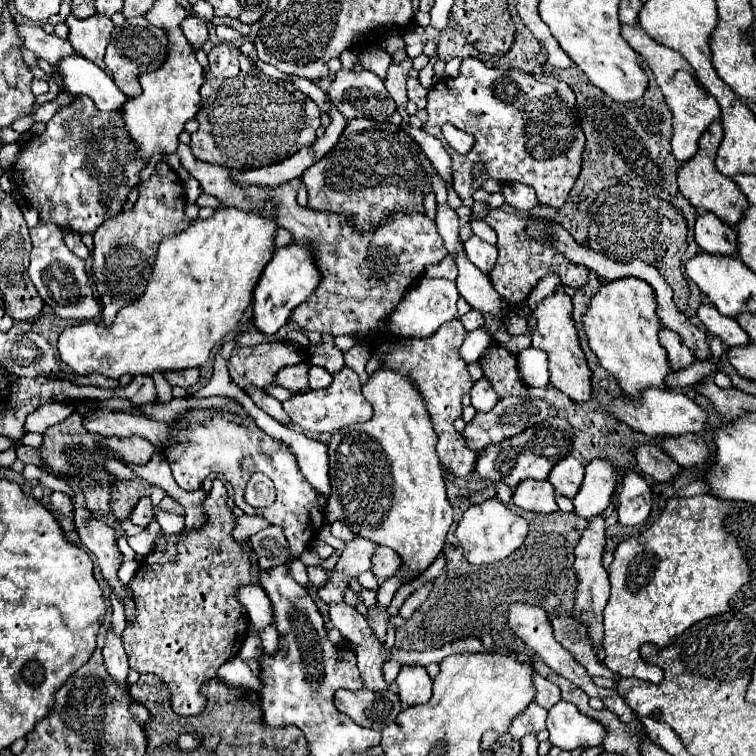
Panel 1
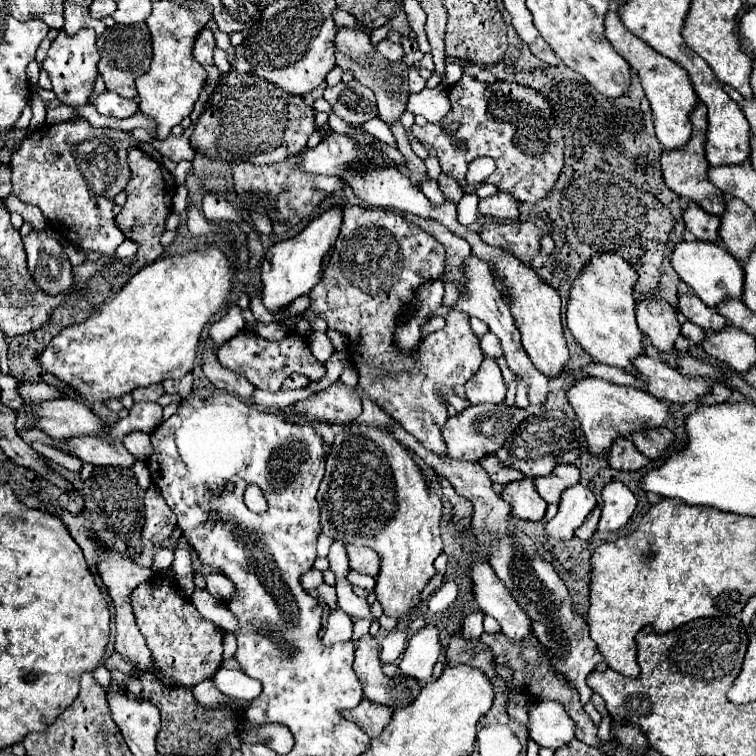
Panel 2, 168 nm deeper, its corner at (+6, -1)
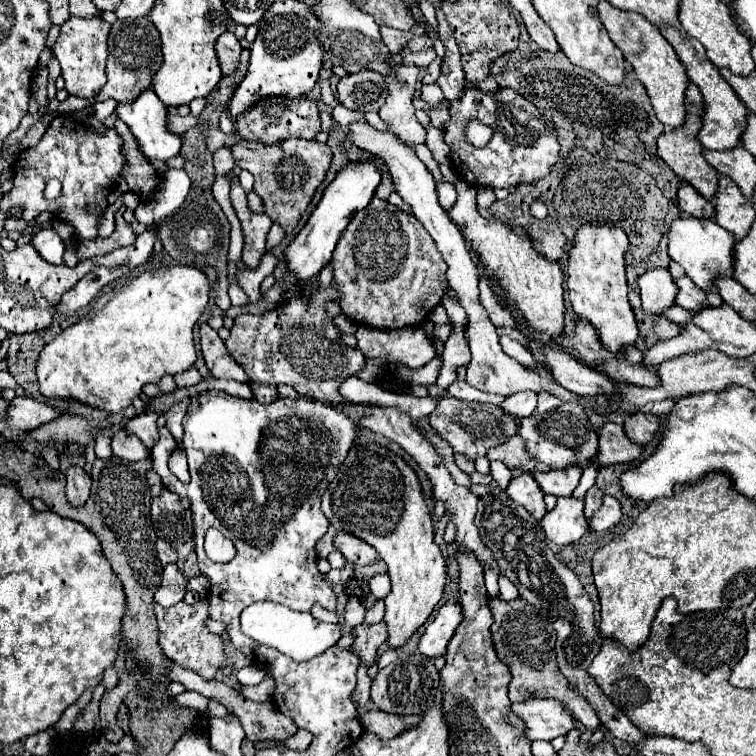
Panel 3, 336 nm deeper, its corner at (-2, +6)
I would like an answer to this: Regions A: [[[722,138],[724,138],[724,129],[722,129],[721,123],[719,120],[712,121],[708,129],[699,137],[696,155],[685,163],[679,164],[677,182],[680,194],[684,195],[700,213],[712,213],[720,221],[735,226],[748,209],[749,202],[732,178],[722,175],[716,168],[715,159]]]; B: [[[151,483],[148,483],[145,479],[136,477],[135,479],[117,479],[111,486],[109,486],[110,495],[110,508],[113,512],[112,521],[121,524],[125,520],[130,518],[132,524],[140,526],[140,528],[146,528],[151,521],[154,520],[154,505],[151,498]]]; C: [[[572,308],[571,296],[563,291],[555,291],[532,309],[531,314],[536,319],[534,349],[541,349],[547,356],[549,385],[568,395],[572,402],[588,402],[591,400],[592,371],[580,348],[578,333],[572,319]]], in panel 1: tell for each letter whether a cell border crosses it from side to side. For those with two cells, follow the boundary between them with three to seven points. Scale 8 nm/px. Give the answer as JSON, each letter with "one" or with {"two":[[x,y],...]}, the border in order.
{"A":"one","B":{"two":[[148,496],[142,496],[137,501],[130,517]]},"C":"one"}

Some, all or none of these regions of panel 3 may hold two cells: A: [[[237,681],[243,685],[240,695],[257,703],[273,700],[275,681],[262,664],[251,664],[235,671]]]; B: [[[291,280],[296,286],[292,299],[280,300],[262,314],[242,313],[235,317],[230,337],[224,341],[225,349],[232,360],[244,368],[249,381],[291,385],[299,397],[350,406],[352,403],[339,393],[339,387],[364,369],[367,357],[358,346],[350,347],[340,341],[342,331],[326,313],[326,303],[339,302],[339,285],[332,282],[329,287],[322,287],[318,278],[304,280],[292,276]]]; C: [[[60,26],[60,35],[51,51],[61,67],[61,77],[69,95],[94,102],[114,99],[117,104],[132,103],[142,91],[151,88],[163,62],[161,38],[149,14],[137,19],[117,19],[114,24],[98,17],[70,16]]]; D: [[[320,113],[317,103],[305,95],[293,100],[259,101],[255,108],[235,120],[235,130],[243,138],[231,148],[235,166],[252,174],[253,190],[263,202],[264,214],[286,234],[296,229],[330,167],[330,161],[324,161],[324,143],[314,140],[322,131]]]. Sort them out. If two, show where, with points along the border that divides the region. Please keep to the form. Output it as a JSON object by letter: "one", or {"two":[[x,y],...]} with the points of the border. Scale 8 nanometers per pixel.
{"A":{"two":[[265,670],[260,682],[254,685],[243,686]]},"B":"one","C":{"two":[[111,24],[106,40],[107,55],[104,70],[106,79],[92,99]]},"D":{"two":[[243,140],[255,140],[265,144],[271,144],[290,137],[313,140]]}}

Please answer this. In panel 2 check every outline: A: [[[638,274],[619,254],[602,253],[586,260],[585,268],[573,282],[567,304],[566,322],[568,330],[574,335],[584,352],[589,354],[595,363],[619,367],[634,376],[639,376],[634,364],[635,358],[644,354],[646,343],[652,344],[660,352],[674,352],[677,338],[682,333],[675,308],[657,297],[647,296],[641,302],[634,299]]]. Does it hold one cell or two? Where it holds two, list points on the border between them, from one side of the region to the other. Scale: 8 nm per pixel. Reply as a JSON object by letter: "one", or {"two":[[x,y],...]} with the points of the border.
{"A":{"two":[[636,302],[635,320],[639,329],[645,335],[647,342]]}}

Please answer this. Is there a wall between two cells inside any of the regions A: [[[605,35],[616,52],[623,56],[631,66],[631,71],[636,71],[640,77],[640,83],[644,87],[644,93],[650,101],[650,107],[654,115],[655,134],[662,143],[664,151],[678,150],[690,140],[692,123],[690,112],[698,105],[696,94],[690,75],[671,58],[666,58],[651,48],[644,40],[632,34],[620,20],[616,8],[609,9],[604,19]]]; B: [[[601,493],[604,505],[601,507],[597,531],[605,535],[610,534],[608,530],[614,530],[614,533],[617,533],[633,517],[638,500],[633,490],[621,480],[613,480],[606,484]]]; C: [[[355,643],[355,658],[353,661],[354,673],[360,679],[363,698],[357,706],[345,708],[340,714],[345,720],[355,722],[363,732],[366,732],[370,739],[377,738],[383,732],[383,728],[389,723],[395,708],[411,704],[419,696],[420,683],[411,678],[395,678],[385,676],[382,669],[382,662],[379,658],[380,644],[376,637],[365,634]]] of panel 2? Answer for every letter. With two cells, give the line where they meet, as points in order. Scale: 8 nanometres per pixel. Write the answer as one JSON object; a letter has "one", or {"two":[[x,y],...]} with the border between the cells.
{"A":"one","B":"one","C":{"two":[[363,697],[365,696],[371,701],[385,704],[393,709]]}}

